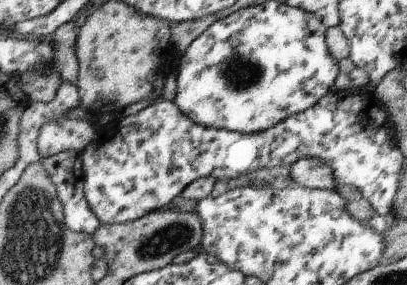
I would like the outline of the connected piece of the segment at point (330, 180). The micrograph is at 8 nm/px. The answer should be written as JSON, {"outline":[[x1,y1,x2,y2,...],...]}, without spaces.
{"outline":[[301,158,290,165,294,185,302,188,333,190,336,185,330,165,317,158]]}

